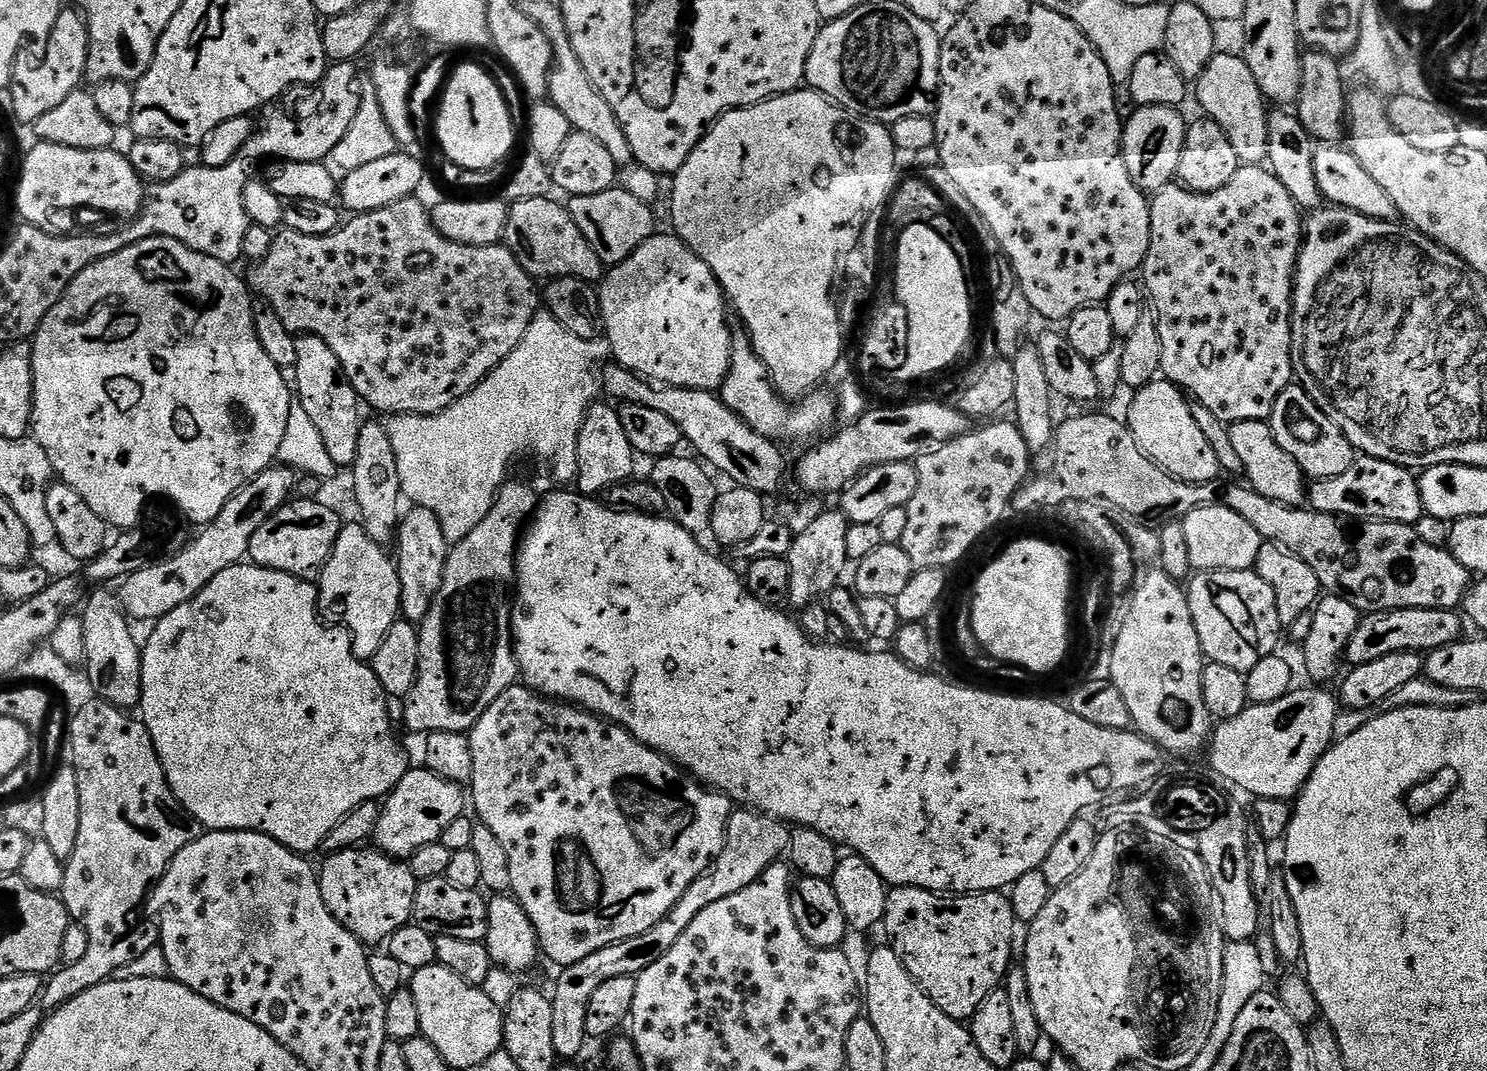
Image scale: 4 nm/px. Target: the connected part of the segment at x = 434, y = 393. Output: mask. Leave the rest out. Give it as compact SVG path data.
M407 196L405 200L394 202L385 208L373 212L361 212L351 217L352 221L341 223L325 236L314 234L298 234L291 230L284 230L273 239L270 250L253 268L252 273L246 276L251 291L261 300L266 300L274 306L278 318L294 334L307 334L322 338L330 350L334 350L350 386L354 386L357 397L364 400L372 408L380 412L388 412L393 416L433 416L446 410L458 398L462 398L470 390L474 390L494 371L500 363L522 342L534 314L541 307L542 296L539 291L532 289L534 277L514 258L514 254L503 243L488 244L486 246L466 246L446 238L432 225L431 211L416 196Z

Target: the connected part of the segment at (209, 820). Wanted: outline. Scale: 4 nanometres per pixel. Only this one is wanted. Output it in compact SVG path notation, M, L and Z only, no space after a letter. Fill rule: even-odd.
M241 562L222 570L222 574L202 586L190 602L182 602L182 606L155 621L153 628L156 629L142 644L142 686L138 705L139 719L143 720L154 742L154 750L162 762L170 790L174 790L178 802L200 825L218 832L261 832L292 852L301 854L312 854L308 852L319 849L326 834L330 834L330 830L334 830L334 826L338 826L350 810L387 797L410 770L408 756L400 749L392 733L392 716L388 713L390 697L379 684L372 667L354 654L348 629L323 624L328 622L322 619L317 589L308 584L311 583L307 579L260 568L251 562Z

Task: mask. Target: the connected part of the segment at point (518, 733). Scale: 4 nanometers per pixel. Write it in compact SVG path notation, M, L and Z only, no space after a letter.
M527 686L507 688L493 704L478 718L470 735L470 750L474 754L474 774L470 781L470 804L476 807L474 816L481 824L485 824L498 838L498 842L506 850L506 858L510 861L511 895L526 910L530 922L536 931L541 953L565 968L574 962L582 962L582 958L594 954L594 950L602 950L602 946L610 946L614 942L622 942L626 938L634 938L645 930L650 930L666 914L670 914L670 906L686 894L690 882L694 882L722 854L724 835L728 829L728 820L734 811L733 801L693 778L680 765L647 748L638 742L620 725L593 716L574 704L553 700L547 696L533 692Z

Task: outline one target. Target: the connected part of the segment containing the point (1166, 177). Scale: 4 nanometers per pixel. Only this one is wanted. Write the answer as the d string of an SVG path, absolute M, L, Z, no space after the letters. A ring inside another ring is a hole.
M1166 104L1140 106L1133 111L1122 128L1122 151L1130 178L1145 194L1157 192L1162 186L1176 180L1178 158L1182 154L1186 120L1180 117L1181 109Z

